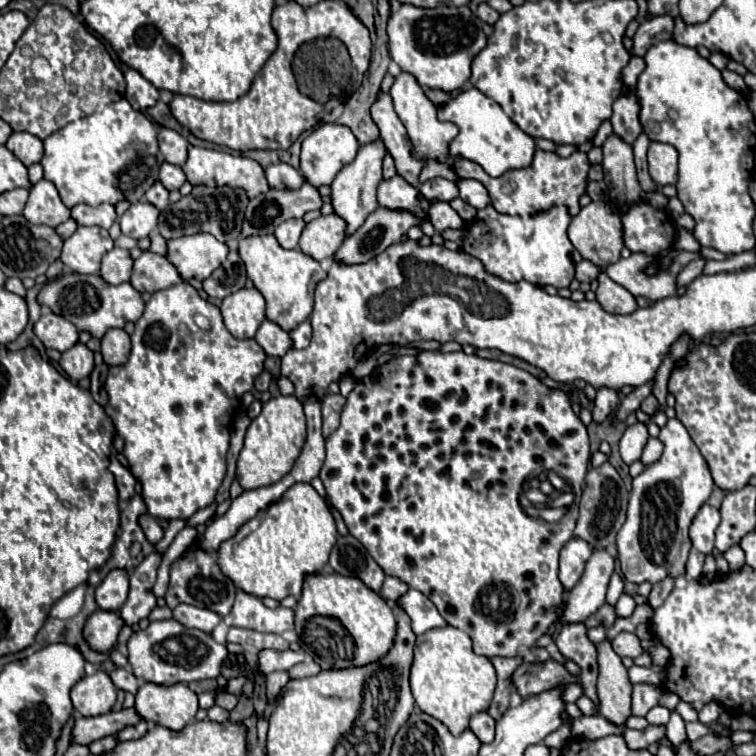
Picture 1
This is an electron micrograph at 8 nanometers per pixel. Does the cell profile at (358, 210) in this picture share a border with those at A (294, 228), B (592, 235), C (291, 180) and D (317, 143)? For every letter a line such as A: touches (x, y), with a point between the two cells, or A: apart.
A: apart
B: apart
C: apart
D: touches (345, 165)

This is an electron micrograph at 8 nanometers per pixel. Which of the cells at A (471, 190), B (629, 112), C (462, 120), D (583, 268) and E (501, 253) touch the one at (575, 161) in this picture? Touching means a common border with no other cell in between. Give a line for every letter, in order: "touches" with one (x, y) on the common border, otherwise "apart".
A: touches (482, 185)
B: apart
C: touches (488, 173)
D: apart
E: touches (534, 214)

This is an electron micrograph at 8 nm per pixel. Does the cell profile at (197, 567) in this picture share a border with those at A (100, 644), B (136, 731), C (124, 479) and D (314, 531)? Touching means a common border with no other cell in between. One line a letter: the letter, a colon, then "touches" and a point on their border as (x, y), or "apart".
A: apart
B: apart
C: apart
D: touches (224, 573)

